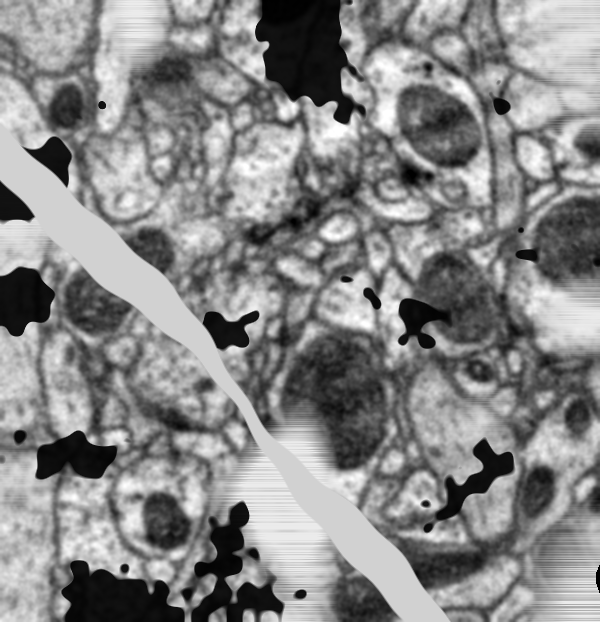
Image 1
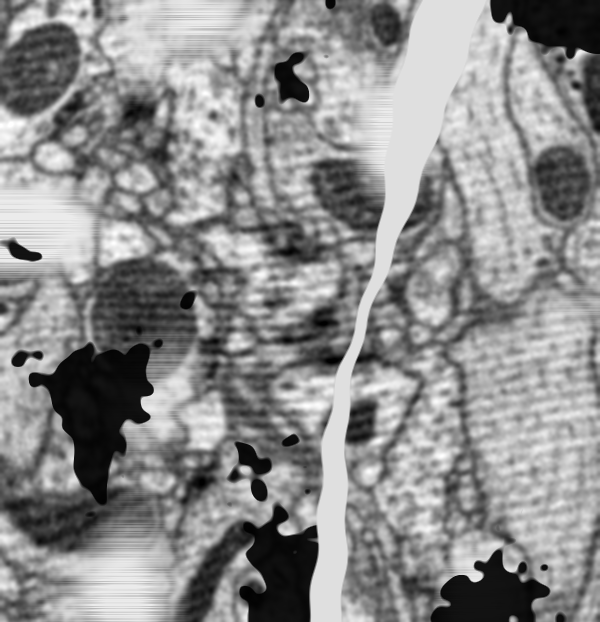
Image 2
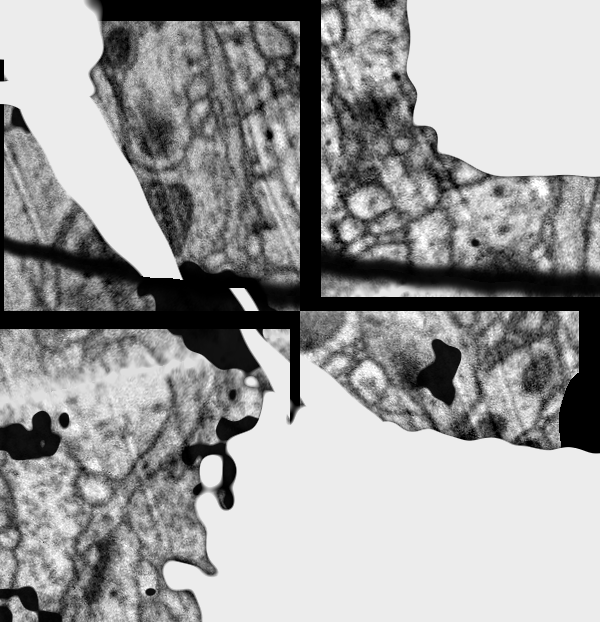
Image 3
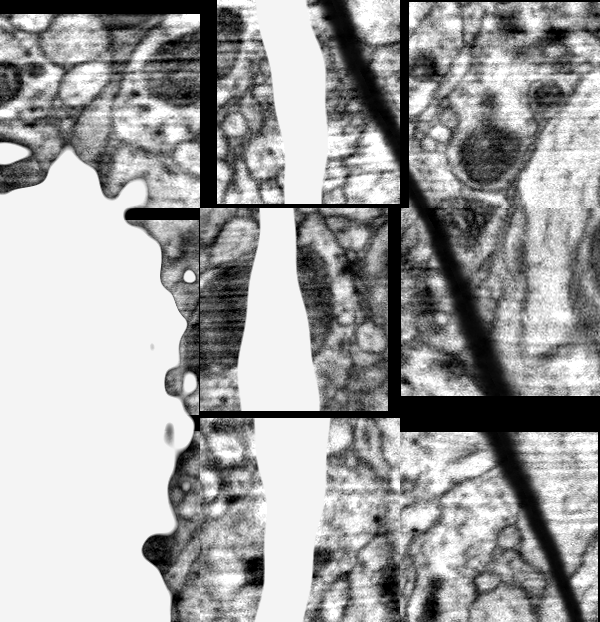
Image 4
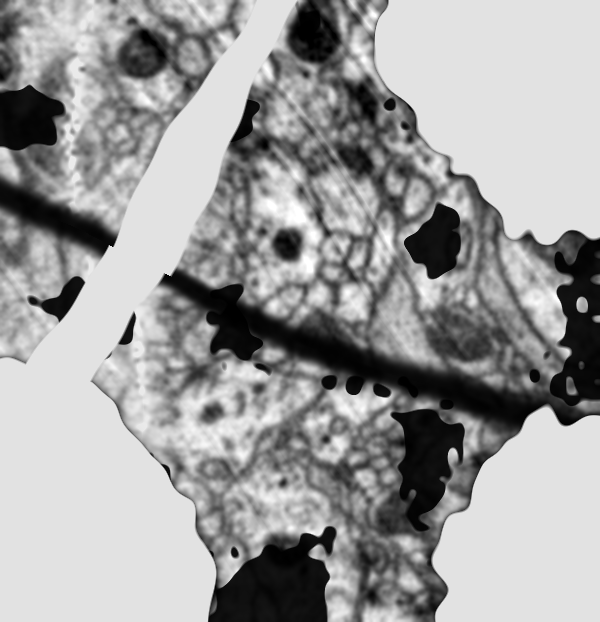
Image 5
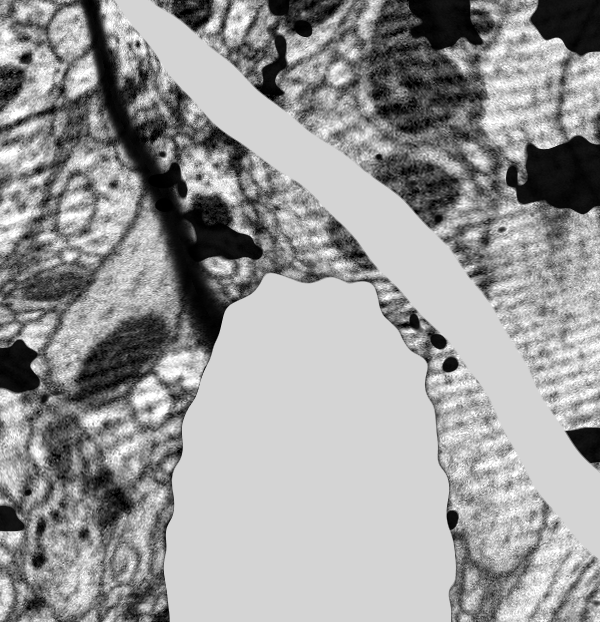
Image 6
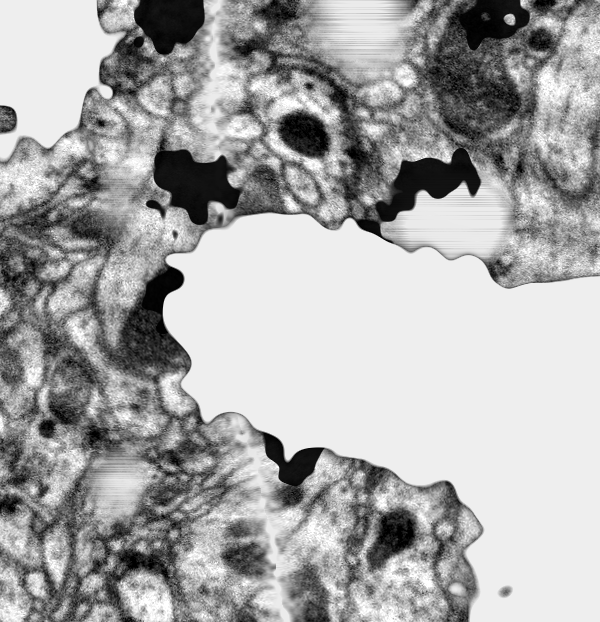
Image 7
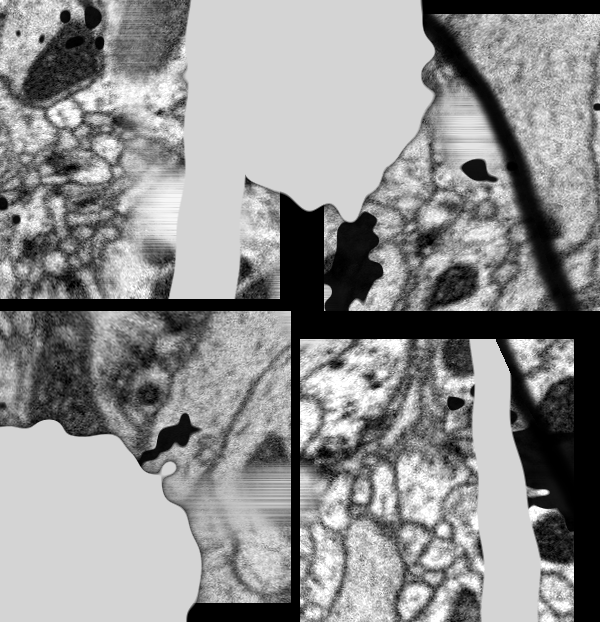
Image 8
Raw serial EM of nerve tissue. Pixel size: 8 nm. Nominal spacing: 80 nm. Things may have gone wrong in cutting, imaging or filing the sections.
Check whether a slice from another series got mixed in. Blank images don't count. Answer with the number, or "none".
none

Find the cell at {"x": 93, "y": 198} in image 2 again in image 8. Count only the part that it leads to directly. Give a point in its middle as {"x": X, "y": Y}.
{"x": 426, "y": 476}

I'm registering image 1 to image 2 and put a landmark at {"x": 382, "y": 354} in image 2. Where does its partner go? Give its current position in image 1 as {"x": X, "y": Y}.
{"x": 132, "y": 454}

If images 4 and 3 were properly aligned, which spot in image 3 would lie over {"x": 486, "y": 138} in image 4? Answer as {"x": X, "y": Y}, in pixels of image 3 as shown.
{"x": 163, "y": 103}

